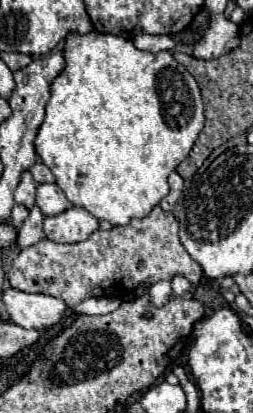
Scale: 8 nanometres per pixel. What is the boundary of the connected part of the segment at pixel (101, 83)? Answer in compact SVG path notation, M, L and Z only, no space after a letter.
M89 32L89 34L69 34L65 38L65 48L63 48L63 54L65 54L65 68L63 72L51 82L51 98L47 102L47 114L45 114L45 120L37 132L37 138L35 138L35 150L41 158L41 162L53 172L59 188L65 192L67 200L75 206L81 206L85 210L89 210L97 220L107 220L111 224L127 224L131 218L143 218L151 212L153 206L159 204L159 200L163 196L167 196L169 192L169 184L167 184L167 176L187 158L189 150L193 148L201 128L203 128L203 122L205 122L205 116L203 116L203 102L201 102L201 92L199 92L199 86L195 82L195 78L187 72L185 66L181 66L171 52L157 52L157 54L151 54L151 52L143 52L139 48L135 48L135 44L131 40L125 40L121 36L113 36L113 34L99 34L99 32Z

